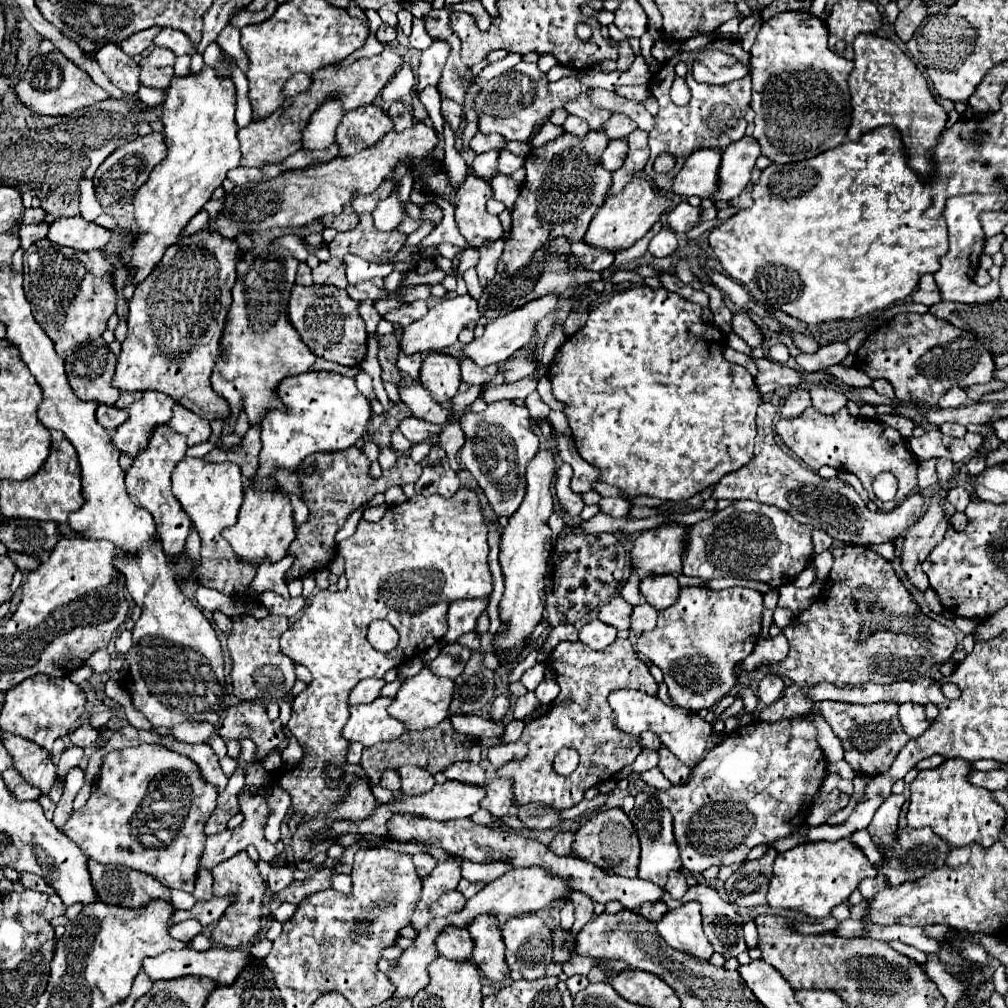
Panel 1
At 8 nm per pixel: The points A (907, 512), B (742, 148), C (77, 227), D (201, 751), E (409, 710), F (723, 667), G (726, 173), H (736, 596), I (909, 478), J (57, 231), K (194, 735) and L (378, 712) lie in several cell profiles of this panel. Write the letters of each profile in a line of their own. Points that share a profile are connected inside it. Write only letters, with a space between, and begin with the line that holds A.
A
B G
C J
D
E
F H
I
K
L

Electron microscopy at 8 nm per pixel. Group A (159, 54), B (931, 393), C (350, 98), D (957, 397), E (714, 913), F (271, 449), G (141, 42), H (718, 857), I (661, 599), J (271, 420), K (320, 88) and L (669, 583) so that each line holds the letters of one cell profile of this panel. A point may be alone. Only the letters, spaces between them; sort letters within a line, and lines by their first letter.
A
B
C K
D
E
F J
G
H
I L

